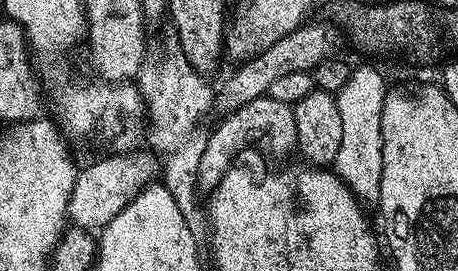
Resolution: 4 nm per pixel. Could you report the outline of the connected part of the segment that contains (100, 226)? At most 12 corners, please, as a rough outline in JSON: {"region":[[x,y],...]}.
{"region":[[122,151],[74,178],[66,216],[101,231],[155,180],[155,154]]}

